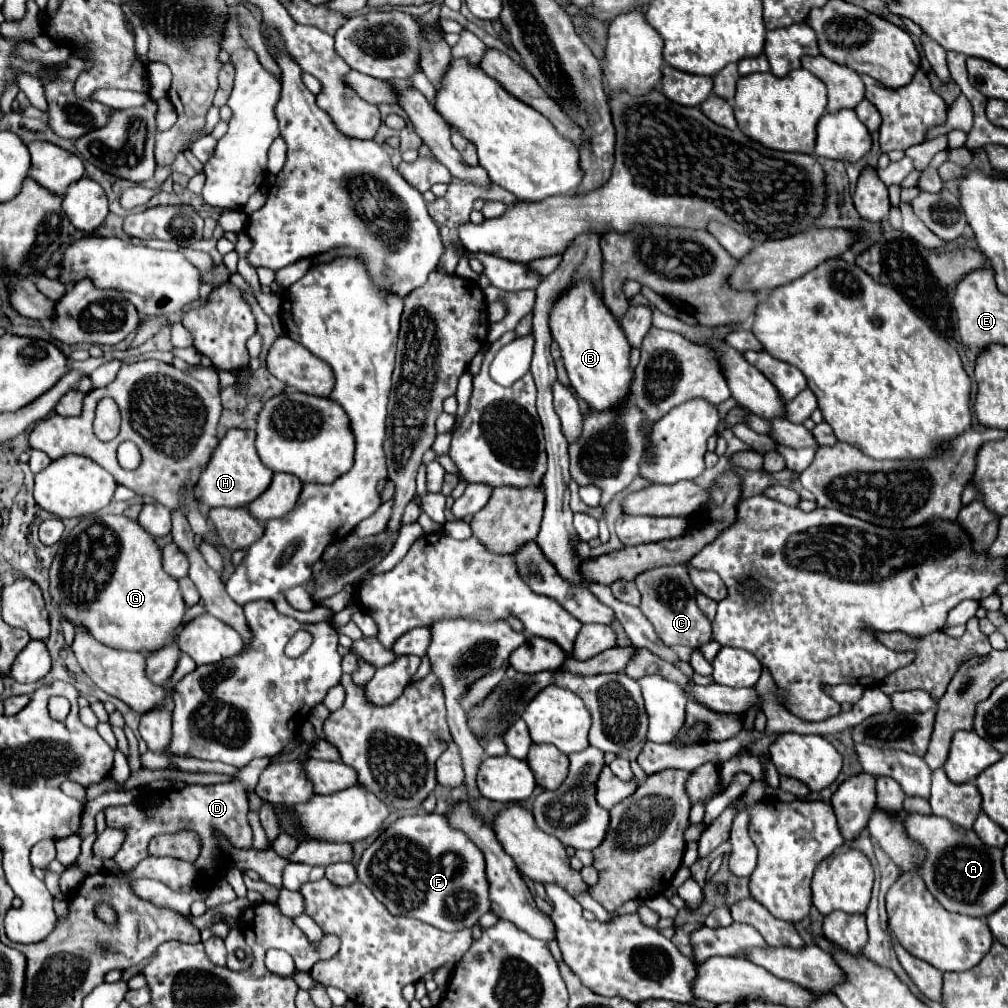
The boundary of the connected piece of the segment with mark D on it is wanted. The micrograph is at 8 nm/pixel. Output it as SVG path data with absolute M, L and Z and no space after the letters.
M258 757L240 773L236 775L236 781L222 783L222 785L188 785L184 789L168 789L168 791L152 791L140 803L132 805L118 805L118 807L106 807L104 809L105 822L107 827L112 829L124 829L124 851L118 851L114 855L116 865L122 871L132 871L142 859L148 857L148 843L152 837L160 833L176 833L176 829L190 829L196 831L202 839L202 853L194 861L194 869L200 875L202 883L216 883L216 879L210 876L210 869L214 865L214 857L217 852L222 853L216 835L224 835L230 845L238 849L252 849L252 829L246 819L248 811L248 799L246 789L254 787L258 783L260 773L270 765L270 757Z

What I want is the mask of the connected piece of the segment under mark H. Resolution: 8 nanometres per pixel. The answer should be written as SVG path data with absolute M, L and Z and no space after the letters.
M248 429L226 431L194 489L194 495L200 503L208 507L246 507L268 489L274 471L262 465L262 461L258 459L258 453L254 449L254 439L256 433Z

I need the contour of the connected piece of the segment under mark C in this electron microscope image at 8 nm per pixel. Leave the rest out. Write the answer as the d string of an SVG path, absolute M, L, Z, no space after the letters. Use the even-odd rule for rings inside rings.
M672 565L672 567L656 567L656 569L648 569L648 571L644 571L644 573L640 573L636 579L636 585L638 585L638 591L642 593L642 605L640 605L640 609L642 609L642 613L646 615L646 619L654 625L654 629L656 629L656 633L658 633L658 637L666 643L666 645L688 645L688 647L694 647L694 649L698 649L698 647L702 647L704 643L708 643L708 641L712 641L712 621L708 619L708 617L704 617L704 613L700 611L700 607L696 605L696 587L692 585L692 581L690 581L690 577L688 577L688 569L684 567L684 565ZM666 585L674 585L674 591L670 591L670 593L666 593L666 591L662 591L662 589L666 589ZM662 595L672 595L670 599L662 599Z

